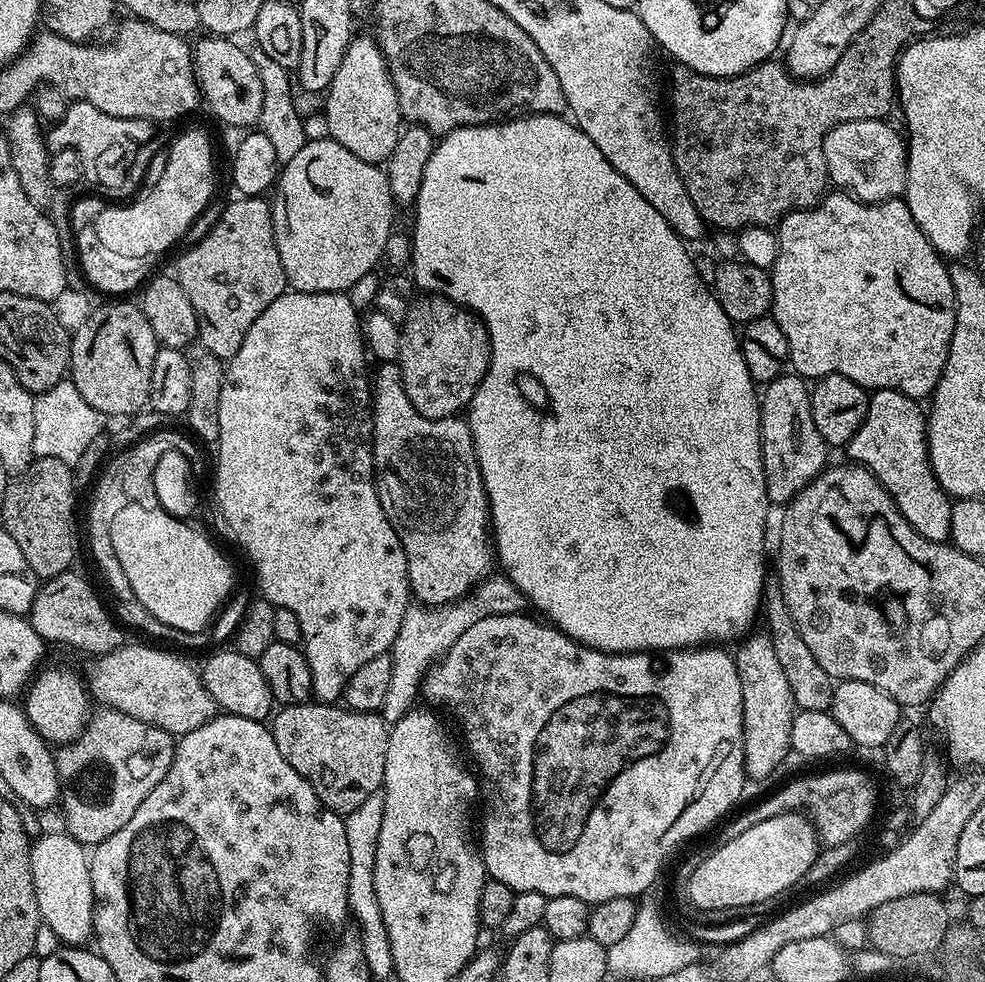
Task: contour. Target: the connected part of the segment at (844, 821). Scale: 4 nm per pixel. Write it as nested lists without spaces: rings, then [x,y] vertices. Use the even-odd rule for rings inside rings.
[[[840,768],[837,772],[820,772],[817,776],[804,776],[801,780],[792,780],[781,792],[763,797],[768,803],[768,818],[774,818],[780,812],[798,812],[808,817],[816,828],[816,835],[828,846],[844,846],[867,826],[872,820],[872,811],[876,808],[876,792],[864,772],[855,772],[852,768]]]

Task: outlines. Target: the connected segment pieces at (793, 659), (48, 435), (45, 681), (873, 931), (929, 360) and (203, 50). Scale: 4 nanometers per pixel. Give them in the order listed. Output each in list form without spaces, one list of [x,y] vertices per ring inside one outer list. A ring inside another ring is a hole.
[[[772,582],[765,587],[763,599],[766,603],[762,608],[762,616],[768,619],[766,631],[768,637],[774,642],[774,654],[778,654],[778,663],[790,682],[790,690],[794,694],[794,702],[801,712],[828,712],[832,707],[832,690],[834,681],[832,677],[818,666],[814,654],[806,647],[806,641],[798,632],[798,626],[794,624],[794,618],[790,618],[790,610],[782,596],[779,583]]]
[[[70,379],[60,380],[53,388],[36,396],[33,457],[58,458],[75,466],[78,458],[82,458],[86,451],[86,446],[90,446],[90,442],[94,442],[94,438],[98,438],[105,431],[104,423],[105,415],[82,398]]]
[[[46,668],[37,671],[32,677],[22,696],[22,707],[34,730],[38,730],[38,734],[48,741],[49,745],[71,744],[73,740],[79,738],[87,726],[94,701],[81,673],[79,676],[68,668]]]
[[[923,892],[906,894],[906,898],[894,898],[894,902],[882,902],[882,906],[870,913],[868,944],[877,952],[898,958],[922,956],[926,950],[938,950],[950,935],[944,898],[935,892]]]
[[[832,190],[815,208],[788,213],[778,225],[778,251],[775,253],[770,269],[772,277],[770,315],[778,322],[778,326],[782,326],[782,334],[786,334],[791,371],[805,378],[819,378],[837,372],[842,374],[842,378],[850,378],[850,382],[858,382],[858,386],[863,388],[898,390],[917,402],[923,401],[923,396],[924,399],[931,397],[940,380],[940,371],[946,366],[956,321],[952,274],[949,265],[944,264],[947,264],[945,257],[936,251],[933,244],[926,238],[926,234],[922,234],[918,222],[914,222],[914,214],[910,214],[908,205],[900,198],[884,200],[880,204],[866,204],[843,190]]]
[[[204,34],[200,41],[195,41],[196,81],[203,103],[208,103],[209,110],[222,123],[248,130],[259,121],[262,114],[262,78],[259,77],[251,55],[247,51],[244,53],[236,43],[235,39],[211,34]]]

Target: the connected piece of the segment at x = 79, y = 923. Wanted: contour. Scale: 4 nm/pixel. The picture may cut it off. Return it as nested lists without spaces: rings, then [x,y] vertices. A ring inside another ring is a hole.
[[[45,831],[32,844],[32,873],[43,927],[54,930],[64,946],[84,946],[93,939],[94,890],[90,856],[67,831]]]

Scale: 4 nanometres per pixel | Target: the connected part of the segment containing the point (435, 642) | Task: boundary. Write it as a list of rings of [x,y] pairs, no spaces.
[[[503,574],[489,575],[487,580],[480,581],[472,591],[466,593],[460,600],[455,600],[453,604],[429,606],[419,602],[409,603],[406,614],[402,614],[402,626],[398,626],[398,638],[394,638],[390,649],[392,657],[390,691],[386,694],[386,702],[382,709],[384,721],[390,726],[397,724],[407,712],[412,711],[414,707],[412,699],[418,696],[421,691],[428,669],[446,654],[446,650],[450,650],[450,646],[454,646],[454,642],[458,642],[458,638],[462,638],[462,634],[466,630],[470,630],[470,626],[474,626],[474,622],[482,622],[482,618],[490,618],[491,616],[505,616],[515,612],[523,613],[527,606],[528,603],[522,590],[518,590],[518,586],[514,586],[514,582],[510,582]]]

